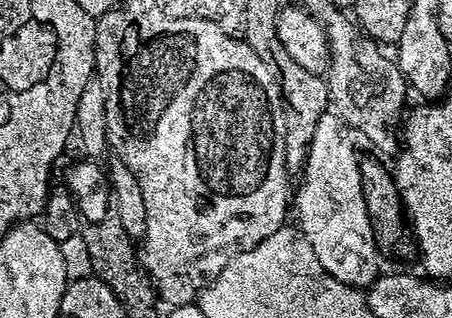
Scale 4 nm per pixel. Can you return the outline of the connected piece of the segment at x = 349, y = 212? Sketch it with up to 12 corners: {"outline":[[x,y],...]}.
{"outline":[[344,117],[313,126],[295,190],[325,272],[368,288],[379,247]]}

